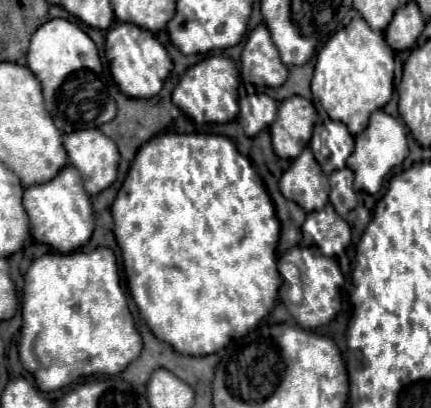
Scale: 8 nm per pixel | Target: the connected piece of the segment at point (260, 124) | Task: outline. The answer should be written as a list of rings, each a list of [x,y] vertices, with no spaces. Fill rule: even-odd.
[[[253,93],[239,100],[240,124],[246,128],[244,132],[249,137],[267,129],[277,115],[277,101],[267,93]]]

